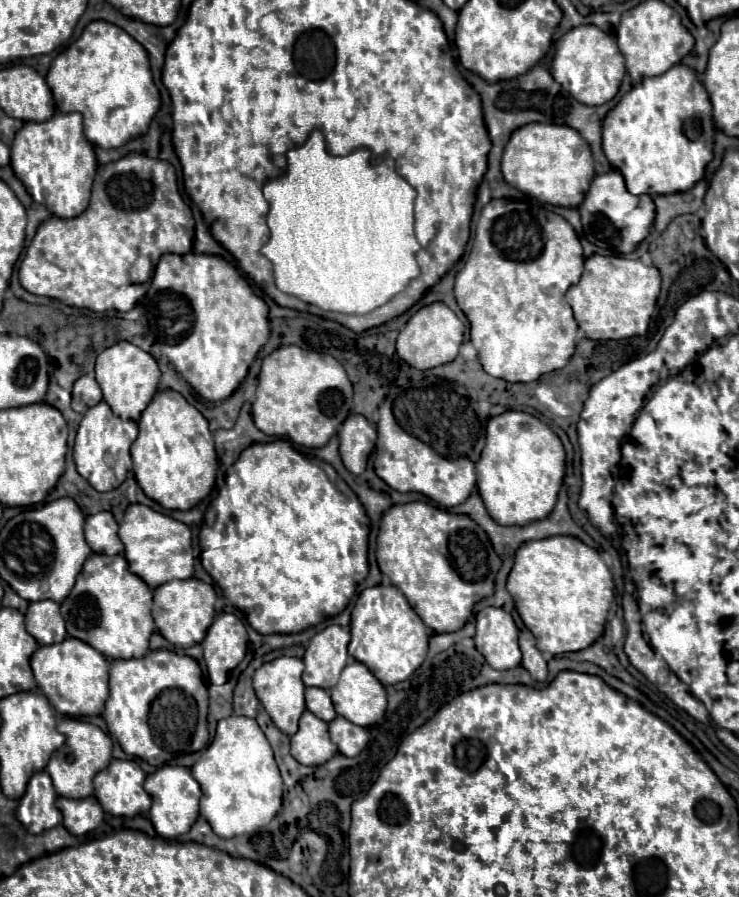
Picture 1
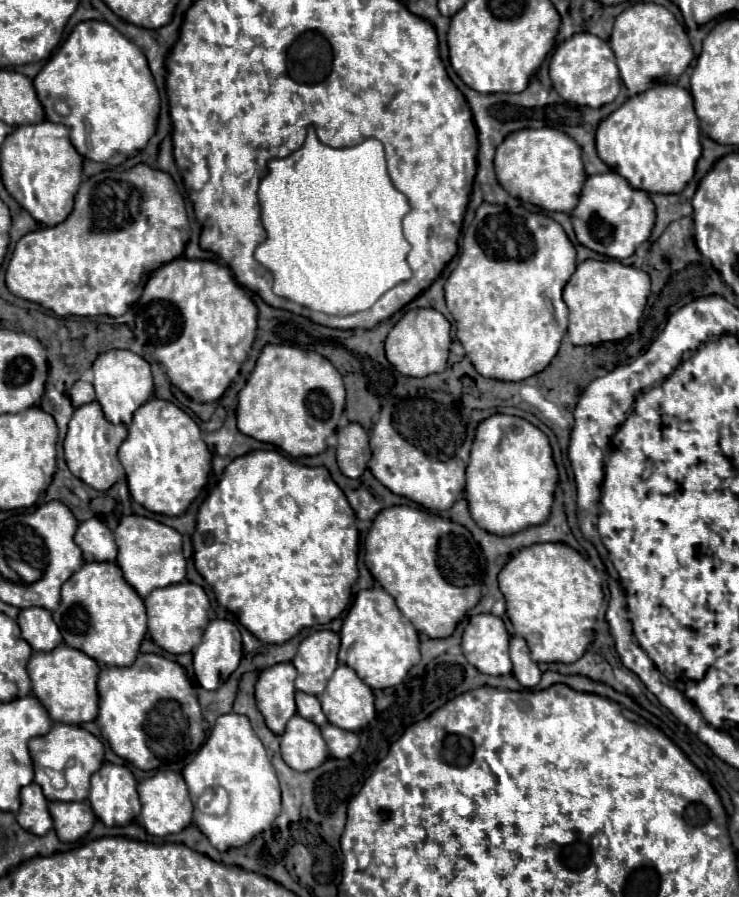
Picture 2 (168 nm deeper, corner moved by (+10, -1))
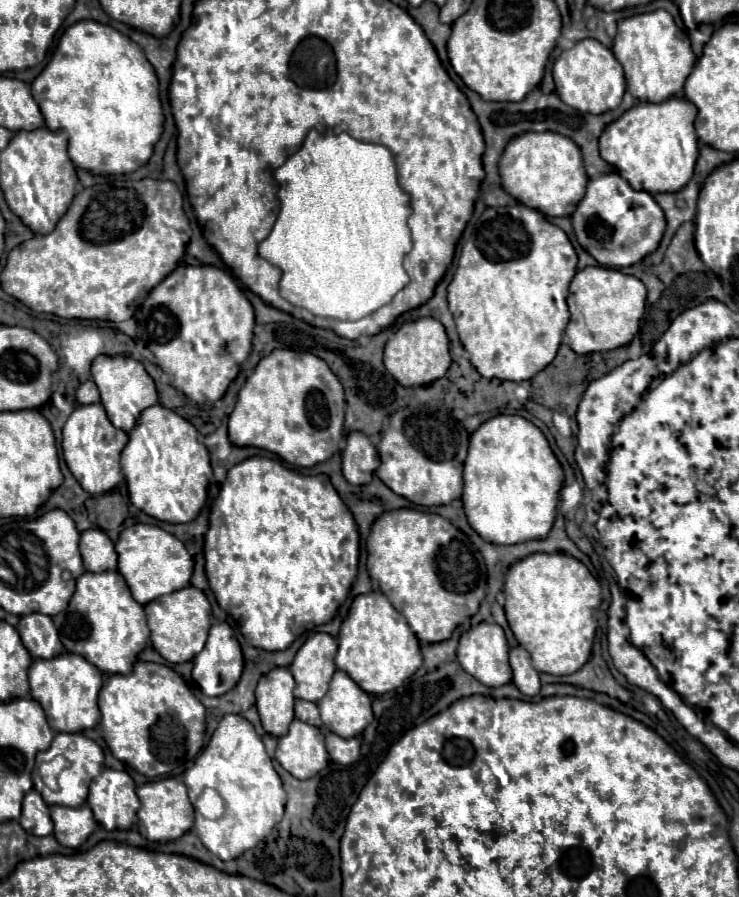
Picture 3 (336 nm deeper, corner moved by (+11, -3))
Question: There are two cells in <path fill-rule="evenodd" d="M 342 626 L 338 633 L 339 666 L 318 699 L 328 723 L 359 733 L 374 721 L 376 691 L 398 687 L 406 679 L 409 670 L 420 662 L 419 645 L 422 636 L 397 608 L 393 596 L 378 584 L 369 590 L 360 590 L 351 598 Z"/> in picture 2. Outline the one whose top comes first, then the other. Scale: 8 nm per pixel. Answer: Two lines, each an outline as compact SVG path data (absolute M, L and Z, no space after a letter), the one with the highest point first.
M375 584L369 590L360 590L351 598L342 626L338 633L338 662L353 668L371 689L378 691L398 687L406 679L409 670L421 660L419 645L422 636L397 608L393 596L381 585Z
M339 663L337 669L329 678L325 691L318 695L318 699L327 722L339 726L339 728L359 733L361 729L374 721L376 715L374 706L376 690L365 684L365 681L361 680L361 677L357 676L357 673L353 671L353 668L343 663Z

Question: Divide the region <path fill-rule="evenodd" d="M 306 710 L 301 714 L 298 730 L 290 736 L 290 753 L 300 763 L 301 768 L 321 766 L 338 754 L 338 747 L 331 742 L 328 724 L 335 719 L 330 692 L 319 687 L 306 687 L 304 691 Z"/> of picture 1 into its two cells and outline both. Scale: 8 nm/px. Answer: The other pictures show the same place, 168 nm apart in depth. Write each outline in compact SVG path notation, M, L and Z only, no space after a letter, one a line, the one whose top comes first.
M306 687L304 691L306 710L329 724L337 716L330 692L319 687Z
M305 710L297 732L290 736L290 753L305 768L324 765L338 754L338 747L331 742L327 722Z

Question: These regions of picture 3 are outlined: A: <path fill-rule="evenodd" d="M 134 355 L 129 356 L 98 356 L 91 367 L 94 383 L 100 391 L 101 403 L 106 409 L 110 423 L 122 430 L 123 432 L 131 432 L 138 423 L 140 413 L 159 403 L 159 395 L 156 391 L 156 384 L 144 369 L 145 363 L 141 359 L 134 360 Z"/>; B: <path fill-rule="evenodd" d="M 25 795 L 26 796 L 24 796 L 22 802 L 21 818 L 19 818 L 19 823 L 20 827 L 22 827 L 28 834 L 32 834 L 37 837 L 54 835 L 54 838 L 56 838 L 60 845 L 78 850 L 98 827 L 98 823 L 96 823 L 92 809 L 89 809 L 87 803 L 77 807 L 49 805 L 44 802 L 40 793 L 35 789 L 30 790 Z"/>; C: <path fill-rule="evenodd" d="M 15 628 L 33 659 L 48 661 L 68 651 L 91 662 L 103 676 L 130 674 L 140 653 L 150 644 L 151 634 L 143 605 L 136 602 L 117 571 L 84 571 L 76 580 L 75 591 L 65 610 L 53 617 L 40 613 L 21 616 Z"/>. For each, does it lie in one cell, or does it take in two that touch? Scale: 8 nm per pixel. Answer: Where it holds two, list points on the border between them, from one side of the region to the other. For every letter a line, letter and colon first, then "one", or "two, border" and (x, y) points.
A: one
B: two, border (49, 805), (49, 816), (51, 818), (53, 834)
C: two, border (53, 617), (52, 620), (59, 640), (65, 650)

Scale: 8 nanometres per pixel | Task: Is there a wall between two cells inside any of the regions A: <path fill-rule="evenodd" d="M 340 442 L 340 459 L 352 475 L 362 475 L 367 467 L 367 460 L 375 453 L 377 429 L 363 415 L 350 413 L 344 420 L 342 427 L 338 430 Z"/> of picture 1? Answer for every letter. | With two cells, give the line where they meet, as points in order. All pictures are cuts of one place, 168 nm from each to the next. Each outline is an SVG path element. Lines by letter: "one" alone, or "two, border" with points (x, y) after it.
A: one

